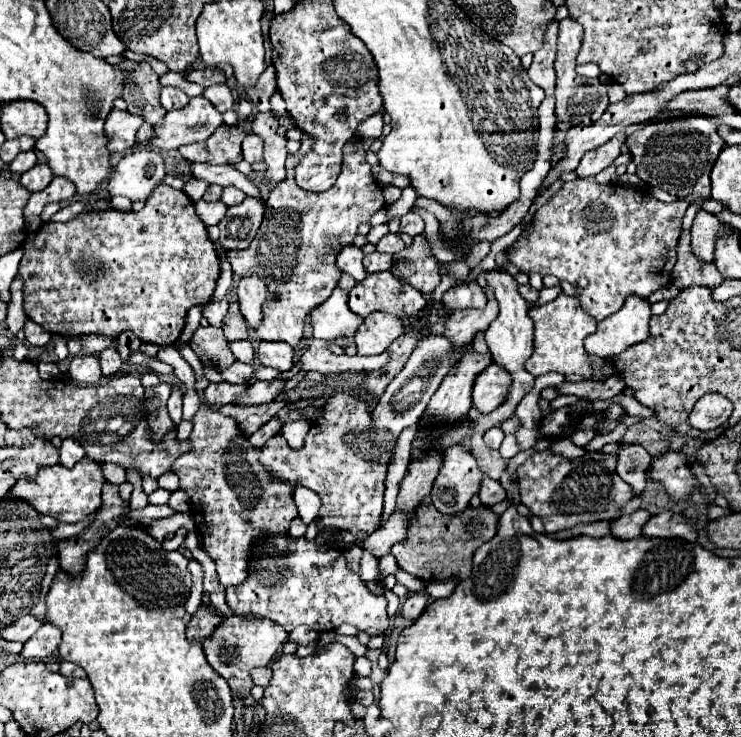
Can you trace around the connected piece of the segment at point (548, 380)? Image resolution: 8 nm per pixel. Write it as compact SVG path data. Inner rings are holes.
M545 374L545 376L535 378L535 388L531 392L539 394L543 388L547 388L547 386L559 386L563 382L565 382L565 378L561 374Z

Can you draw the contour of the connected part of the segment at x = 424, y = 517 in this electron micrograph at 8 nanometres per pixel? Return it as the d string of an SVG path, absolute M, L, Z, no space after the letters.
M421 504L415 522L411 524L409 538L405 542L399 542L395 548L391 548L391 554L397 558L397 564L401 570L417 576L419 580L431 582L431 580L445 580L451 576L457 576L459 580L465 580L471 576L473 568L473 554L475 550L491 540L497 534L497 516L491 512L491 508L467 508L459 514L441 514L435 510L435 506Z

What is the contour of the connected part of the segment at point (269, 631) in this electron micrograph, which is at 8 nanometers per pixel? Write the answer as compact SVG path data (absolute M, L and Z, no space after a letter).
M231 616L219 624L215 634L209 638L209 642L203 642L203 650L205 650L207 662L217 674L221 674L227 680L227 684L231 686L231 692L249 696L249 690L253 686L253 680L249 676L251 668L271 664L271 660L275 658L283 642L287 642L287 632L279 624L271 620L253 620L253 618L247 620L247 618Z

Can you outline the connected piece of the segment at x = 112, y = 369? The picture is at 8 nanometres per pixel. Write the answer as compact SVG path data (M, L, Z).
M113 346L107 348L107 350L103 350L103 352L99 354L99 362L101 362L101 372L103 372L103 376L115 374L115 372L123 366L121 356L119 356L119 352L117 352Z

